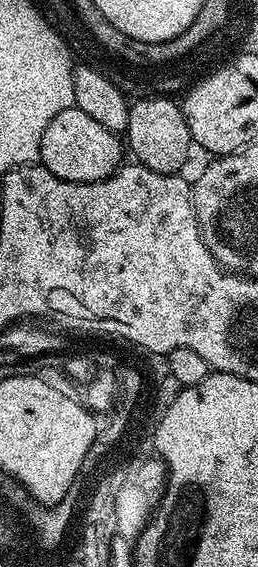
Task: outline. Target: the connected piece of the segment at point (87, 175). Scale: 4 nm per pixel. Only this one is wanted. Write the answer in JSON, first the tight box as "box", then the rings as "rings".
{"box":[39,107,125,182],"rings":[[[77,107],[66,108],[53,118],[41,132],[39,160],[57,178],[69,182],[97,182],[107,176],[112,176],[124,163],[125,144],[116,133],[105,130],[101,122],[89,118],[85,110]]]}

